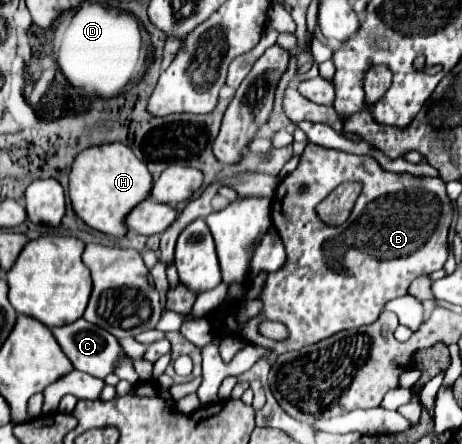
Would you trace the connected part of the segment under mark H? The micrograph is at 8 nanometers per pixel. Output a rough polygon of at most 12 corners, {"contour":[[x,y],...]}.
{"contour":[[125,144],[87,148],[69,198],[89,228],[123,236],[147,198],[147,166]]}

